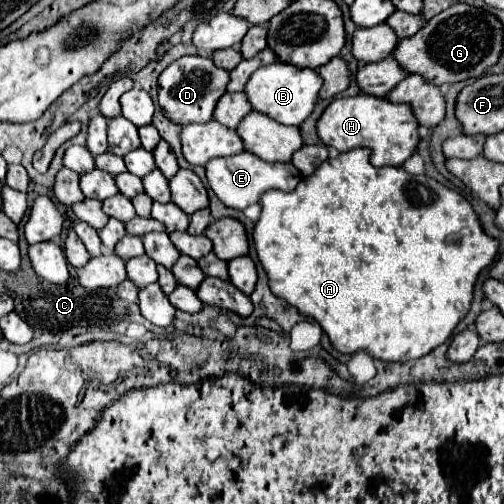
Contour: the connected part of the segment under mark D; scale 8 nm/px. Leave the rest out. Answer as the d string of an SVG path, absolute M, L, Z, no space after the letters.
M187 55L187 57L177 59L175 63L171 63L159 75L157 101L159 101L163 115L177 125L207 123L213 117L213 109L215 109L219 97L225 93L227 83L229 83L229 73L225 69L215 67L209 57Z

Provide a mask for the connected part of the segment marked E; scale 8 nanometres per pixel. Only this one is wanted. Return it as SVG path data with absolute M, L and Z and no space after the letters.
M243 151L239 155L231 155L231 157L211 159L205 165L205 173L207 173L207 183L213 189L213 193L217 195L217 199L225 207L231 207L231 209L237 209L237 211L243 211L245 207L257 203L261 193L265 193L269 189L293 191L295 185L299 183L299 171L295 171L291 165L265 163L265 161L257 159L255 155L251 155L247 151Z

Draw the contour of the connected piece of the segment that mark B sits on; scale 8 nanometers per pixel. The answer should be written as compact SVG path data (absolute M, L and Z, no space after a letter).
M281 61L257 69L245 85L245 93L247 93L247 101L251 103L251 109L275 119L277 123L295 125L295 127L301 125L311 115L319 89L321 89L321 77L317 75L317 71L297 69Z

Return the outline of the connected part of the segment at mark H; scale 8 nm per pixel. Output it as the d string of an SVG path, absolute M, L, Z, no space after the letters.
M357 95L357 97L337 97L329 103L317 121L317 135L327 147L335 147L345 153L355 147L371 149L371 165L401 165L415 153L417 147L417 121L409 105L395 105L383 97Z

